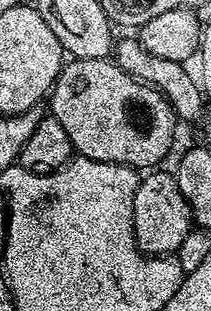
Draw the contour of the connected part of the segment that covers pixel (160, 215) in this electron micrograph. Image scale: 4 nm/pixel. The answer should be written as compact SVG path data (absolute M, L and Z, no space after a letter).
M151 170L135 185L133 198L133 234L135 245L148 256L167 258L178 253L185 234L193 230L191 207L185 202L174 175L169 171Z

